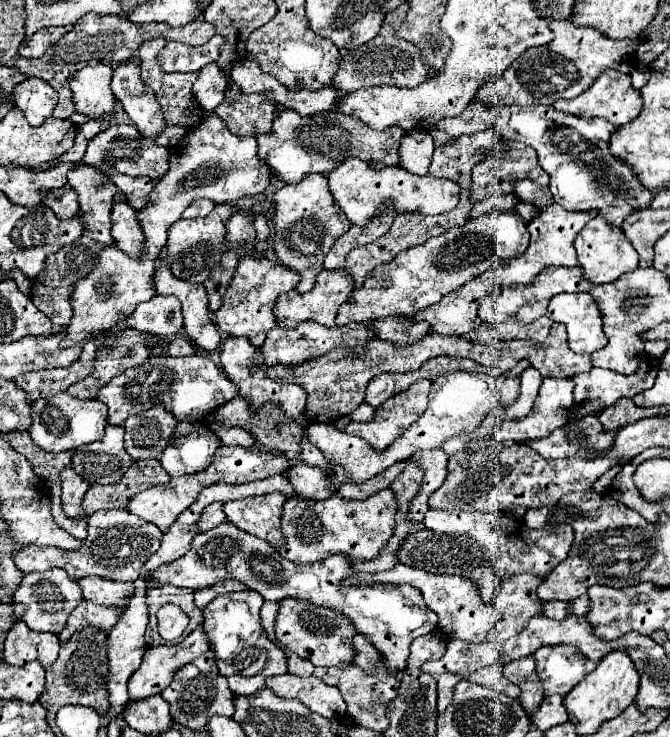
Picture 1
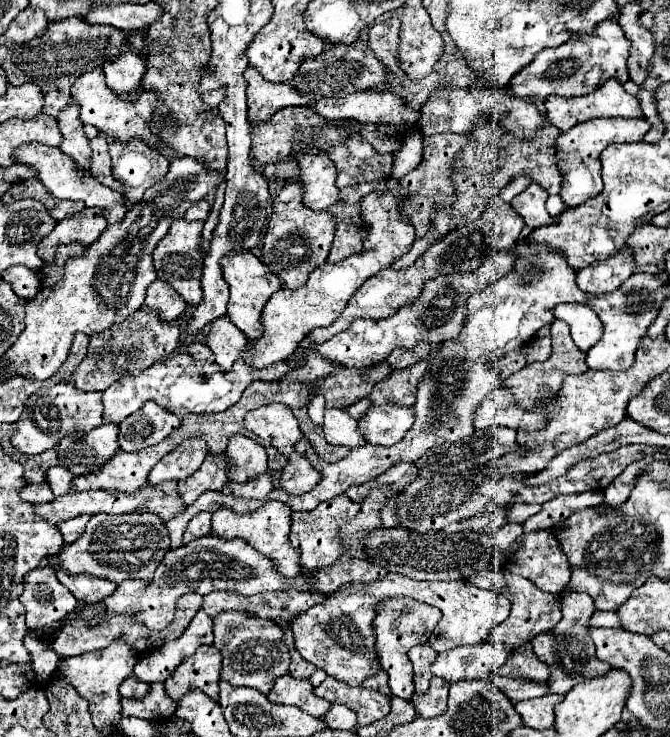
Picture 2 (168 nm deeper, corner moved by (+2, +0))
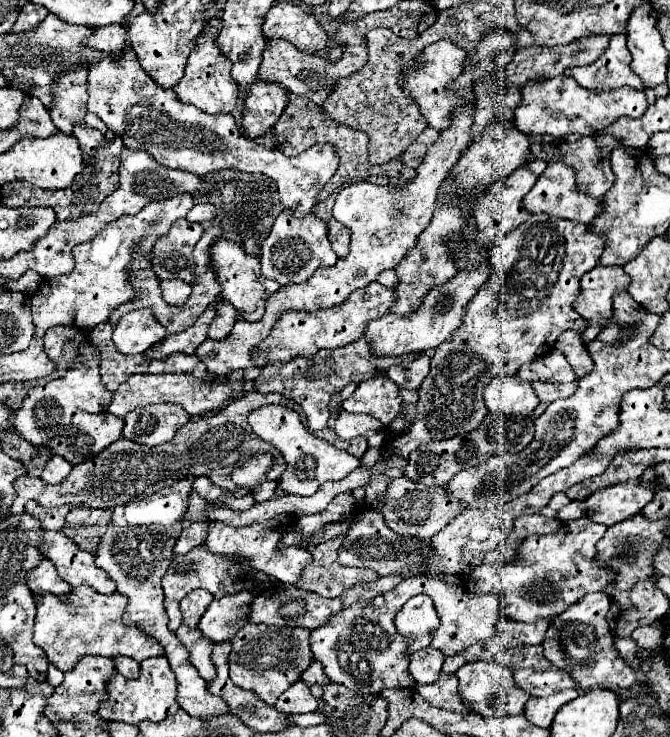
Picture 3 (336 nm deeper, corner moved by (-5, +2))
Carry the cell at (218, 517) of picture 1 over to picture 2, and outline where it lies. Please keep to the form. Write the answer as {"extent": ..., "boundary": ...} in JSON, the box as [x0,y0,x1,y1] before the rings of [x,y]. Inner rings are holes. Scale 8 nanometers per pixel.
{"extent":[182,513,212,545],"boundary":[[[198,513],[186,527],[186,533],[182,537],[182,545],[188,545],[190,541],[202,537],[202,535],[208,535],[210,533],[210,519],[212,519],[212,513]]]}

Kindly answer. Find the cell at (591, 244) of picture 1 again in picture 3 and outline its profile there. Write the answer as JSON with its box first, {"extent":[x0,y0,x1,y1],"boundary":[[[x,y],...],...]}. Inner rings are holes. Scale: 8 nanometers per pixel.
{"extent":[575,265,631,343],"boundary":[[[597,265],[581,277],[581,295],[575,301],[575,309],[585,315],[585,319],[589,319],[589,327],[581,333],[581,339],[585,343],[593,341],[599,335],[603,321],[613,311],[613,297],[621,291],[627,291],[629,283],[631,277],[615,265]]]}

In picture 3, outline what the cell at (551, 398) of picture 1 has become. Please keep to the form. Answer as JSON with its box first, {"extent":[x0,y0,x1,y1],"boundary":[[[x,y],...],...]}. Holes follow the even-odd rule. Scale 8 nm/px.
{"extent":[483,375,537,417],"boundary":[[[515,375],[495,377],[485,387],[483,399],[491,413],[529,417],[537,407],[537,395],[533,393],[531,383],[523,383]]]}

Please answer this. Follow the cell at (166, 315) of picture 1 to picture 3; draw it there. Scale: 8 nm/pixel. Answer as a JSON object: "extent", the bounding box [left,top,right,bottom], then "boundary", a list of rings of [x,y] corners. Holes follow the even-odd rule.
{"extent":[161,281,191,305],"boundary":[[[161,281],[161,291],[163,291],[163,299],[169,305],[185,305],[185,301],[191,295],[191,285],[185,281]]]}

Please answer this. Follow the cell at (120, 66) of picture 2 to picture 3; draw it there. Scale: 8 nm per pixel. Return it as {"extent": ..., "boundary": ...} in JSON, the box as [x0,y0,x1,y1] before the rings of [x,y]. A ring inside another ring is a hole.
{"extent":[87,25,127,61],"boundary":[[[119,25],[95,27],[91,39],[87,39],[87,45],[95,47],[95,49],[101,49],[105,55],[119,61],[125,53],[125,47],[127,47],[125,27],[119,27]]]}

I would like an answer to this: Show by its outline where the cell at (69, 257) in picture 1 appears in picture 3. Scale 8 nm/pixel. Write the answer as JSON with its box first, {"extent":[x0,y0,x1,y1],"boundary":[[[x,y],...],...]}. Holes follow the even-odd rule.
{"extent":[49,69,87,135],"boundary":[[[87,69],[65,71],[55,81],[55,103],[49,111],[59,131],[73,135],[77,123],[85,123],[87,115]]]}

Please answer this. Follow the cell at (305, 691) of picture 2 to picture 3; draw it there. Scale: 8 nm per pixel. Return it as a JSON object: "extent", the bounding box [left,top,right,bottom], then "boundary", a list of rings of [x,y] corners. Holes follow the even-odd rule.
{"extent":[275,681,323,715],"boundary":[[[301,681],[293,683],[275,703],[275,709],[295,715],[295,713],[309,713],[309,711],[317,711],[319,707],[323,707],[323,699],[313,697],[313,693],[309,691],[309,687]]]}

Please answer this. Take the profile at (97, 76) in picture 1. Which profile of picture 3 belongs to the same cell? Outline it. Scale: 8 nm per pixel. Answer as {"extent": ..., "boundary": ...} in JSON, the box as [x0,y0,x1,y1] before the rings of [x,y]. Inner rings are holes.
{"extent":[87,49,339,217],"boundary":[[[127,49],[127,55],[119,63],[113,63],[111,57],[103,57],[95,63],[89,69],[87,89],[87,109],[119,135],[125,147],[147,151],[157,163],[195,175],[223,169],[265,173],[279,183],[279,201],[283,207],[291,207],[295,217],[313,211],[319,203],[321,189],[335,175],[339,165],[339,157],[331,145],[313,145],[297,157],[285,157],[277,149],[245,139],[237,129],[233,115],[209,115],[193,105],[181,103],[173,89],[163,89],[141,69],[133,49]]]}

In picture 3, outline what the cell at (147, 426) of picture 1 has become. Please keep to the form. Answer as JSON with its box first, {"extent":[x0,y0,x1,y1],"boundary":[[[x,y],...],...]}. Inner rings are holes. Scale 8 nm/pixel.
{"extent":[123,405,191,445],"boundary":[[[143,405],[127,413],[123,437],[139,445],[159,445],[173,439],[191,417],[181,405]]]}

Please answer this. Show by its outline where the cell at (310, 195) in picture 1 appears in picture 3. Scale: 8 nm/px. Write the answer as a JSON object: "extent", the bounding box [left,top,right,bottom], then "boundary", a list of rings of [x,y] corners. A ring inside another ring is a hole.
{"extent":[261,209,337,285],"boundary":[[[283,209],[275,219],[269,237],[261,243],[261,271],[267,279],[273,279],[281,285],[303,283],[315,273],[317,267],[333,265],[335,261],[337,255],[327,237],[327,223],[317,215],[305,215],[303,219],[297,219],[291,209]]]}

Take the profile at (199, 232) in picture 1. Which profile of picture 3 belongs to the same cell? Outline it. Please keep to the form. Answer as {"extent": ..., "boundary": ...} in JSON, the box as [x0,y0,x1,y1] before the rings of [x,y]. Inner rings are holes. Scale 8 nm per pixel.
{"extent":[151,219,203,283],"boundary":[[[177,219],[169,233],[161,237],[153,247],[151,269],[159,279],[181,279],[187,283],[195,281],[193,247],[201,239],[203,227],[193,225],[187,219]]]}

